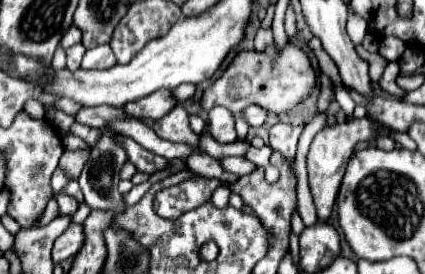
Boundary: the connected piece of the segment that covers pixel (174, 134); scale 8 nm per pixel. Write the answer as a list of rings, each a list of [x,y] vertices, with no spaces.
[[[175,107],[169,115],[165,115],[163,119],[151,123],[145,121],[149,127],[155,129],[155,133],[165,139],[165,141],[173,141],[173,143],[199,143],[199,135],[195,135],[189,129],[189,117],[187,111],[183,107]]]

